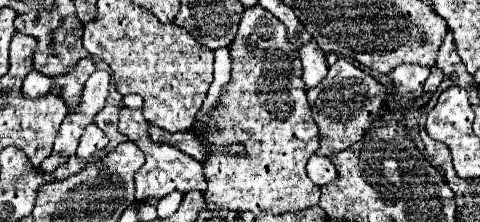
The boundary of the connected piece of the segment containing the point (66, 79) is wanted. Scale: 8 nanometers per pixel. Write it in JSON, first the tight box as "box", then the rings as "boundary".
{"box":[55,58,97,108],"boundary":[[[85,58],[79,64],[75,64],[75,68],[69,74],[61,74],[55,78],[55,82],[59,84],[59,88],[63,92],[63,100],[65,100],[67,108],[75,108],[75,104],[79,104],[83,84],[95,70],[97,70],[95,62],[91,58]]]}

